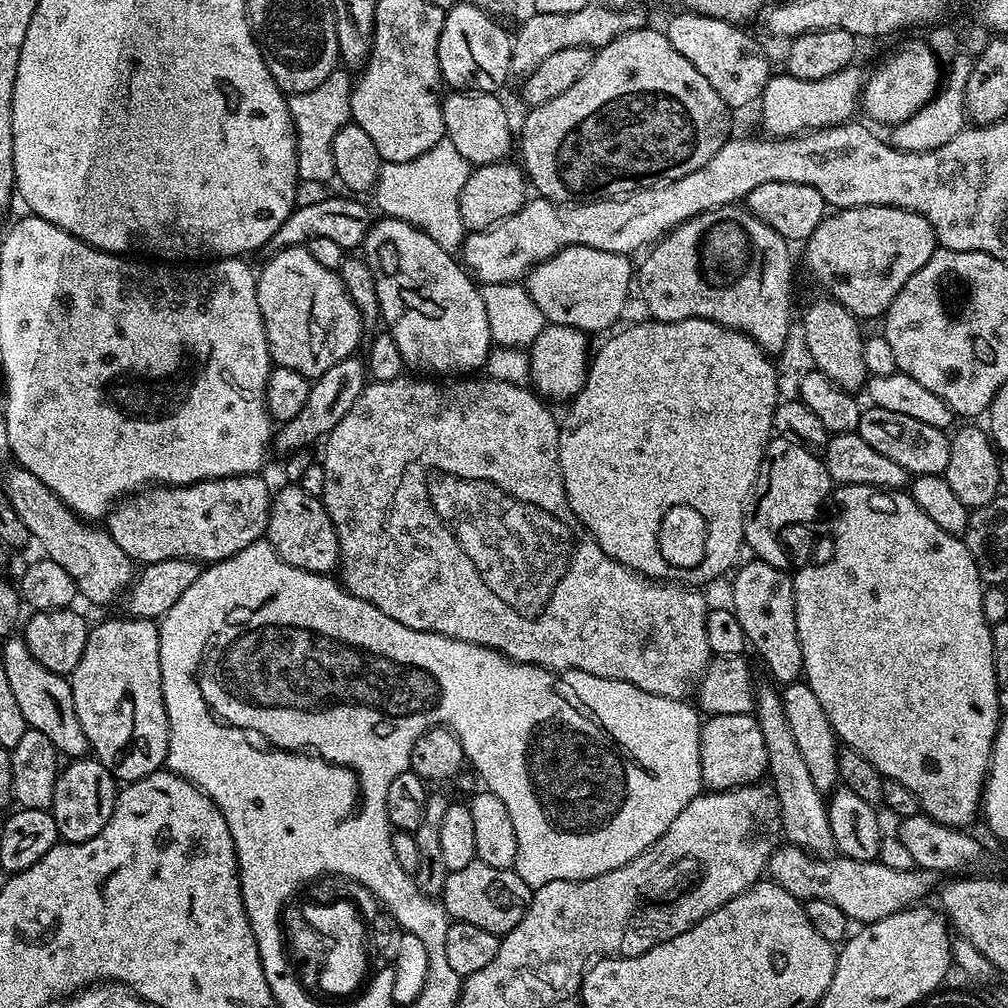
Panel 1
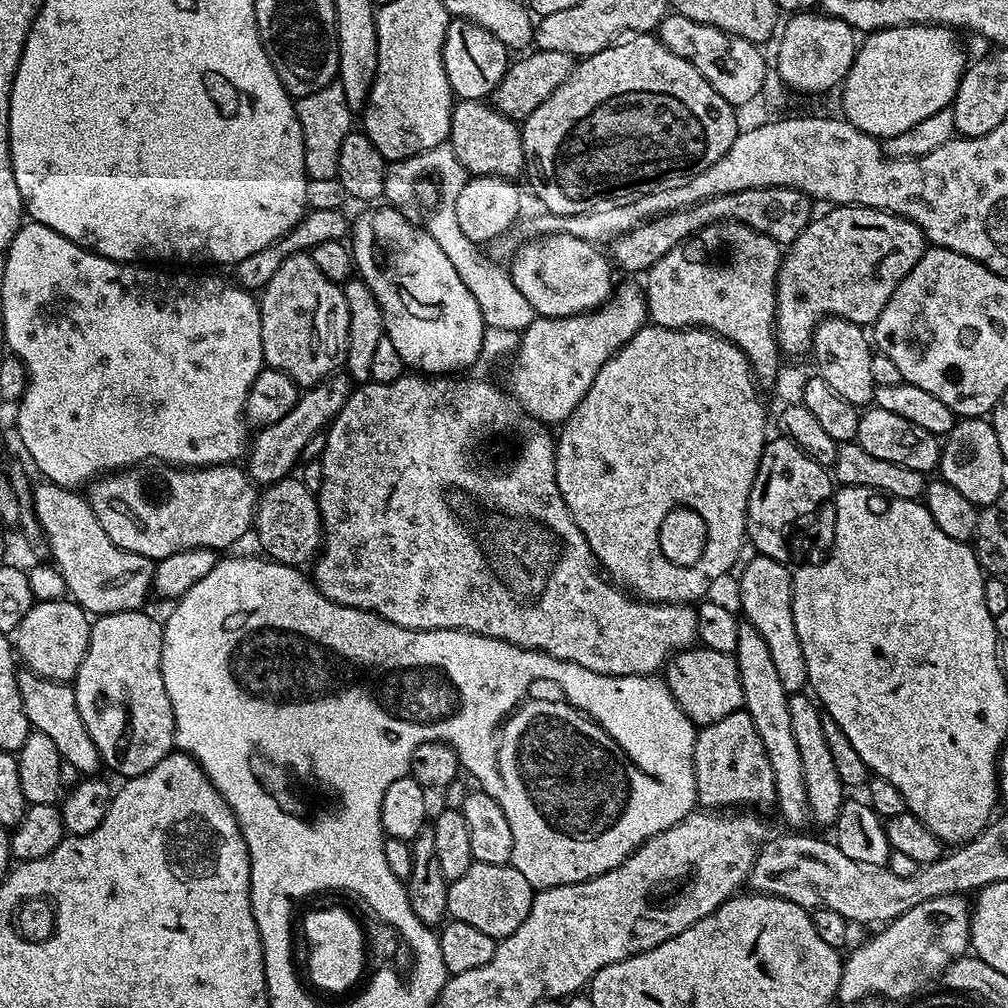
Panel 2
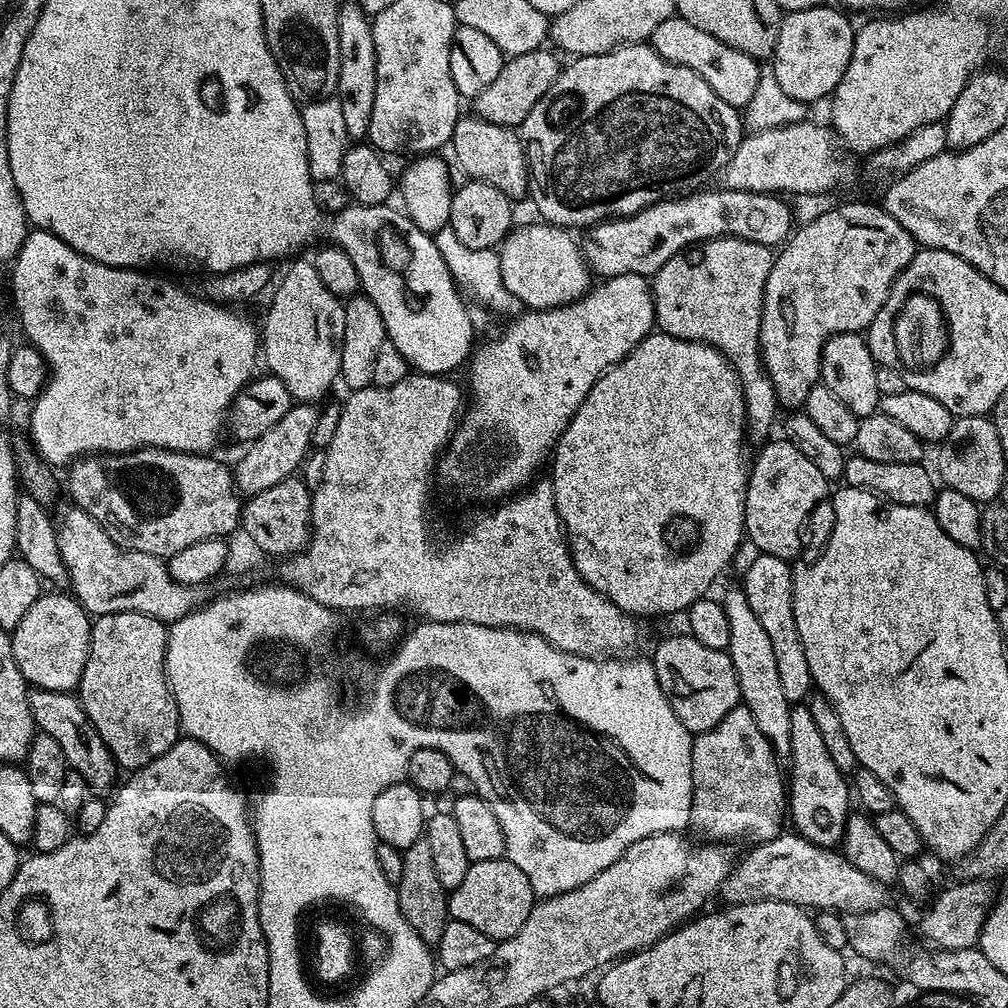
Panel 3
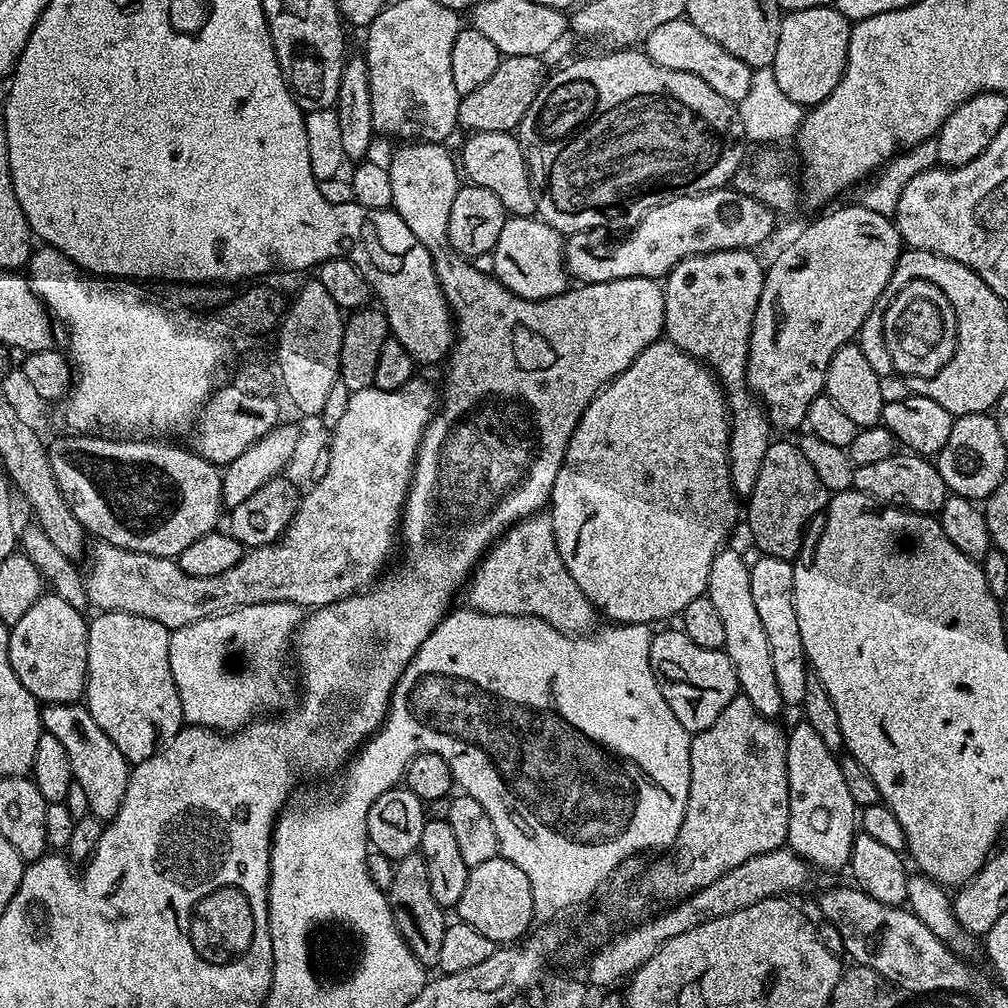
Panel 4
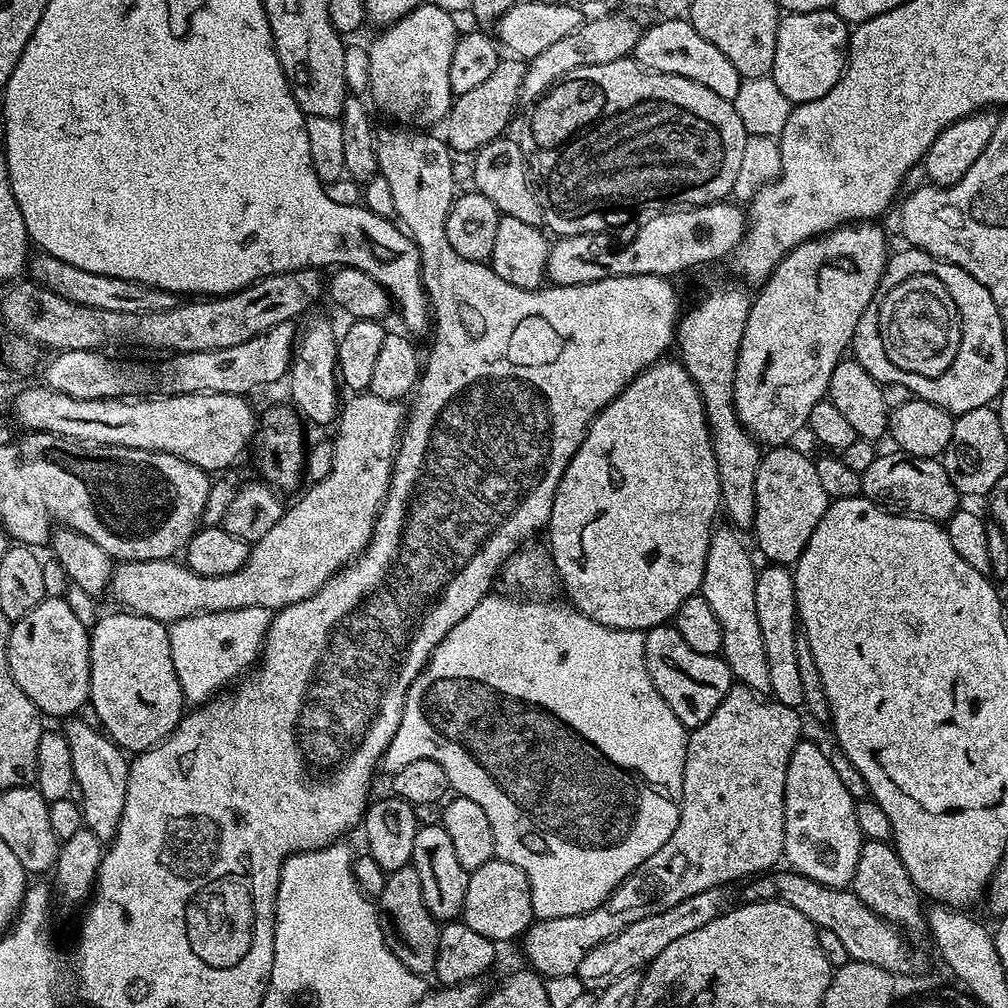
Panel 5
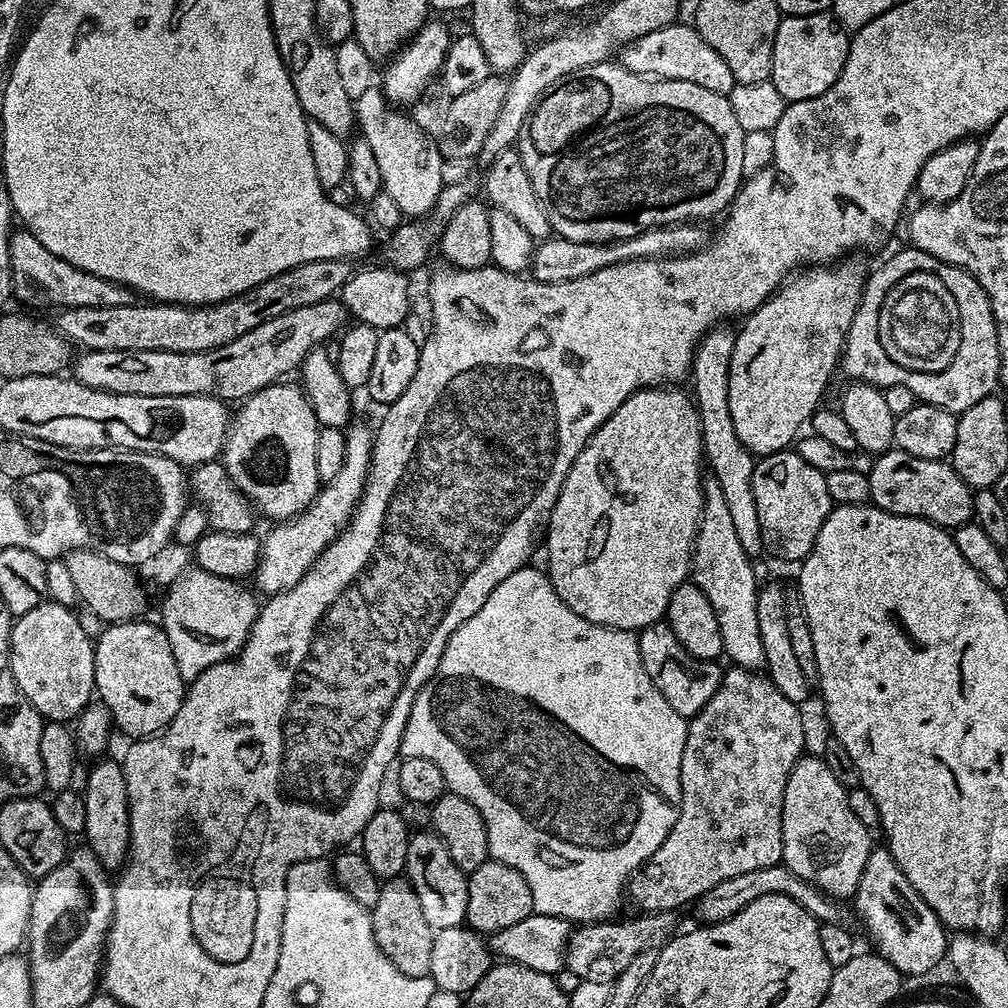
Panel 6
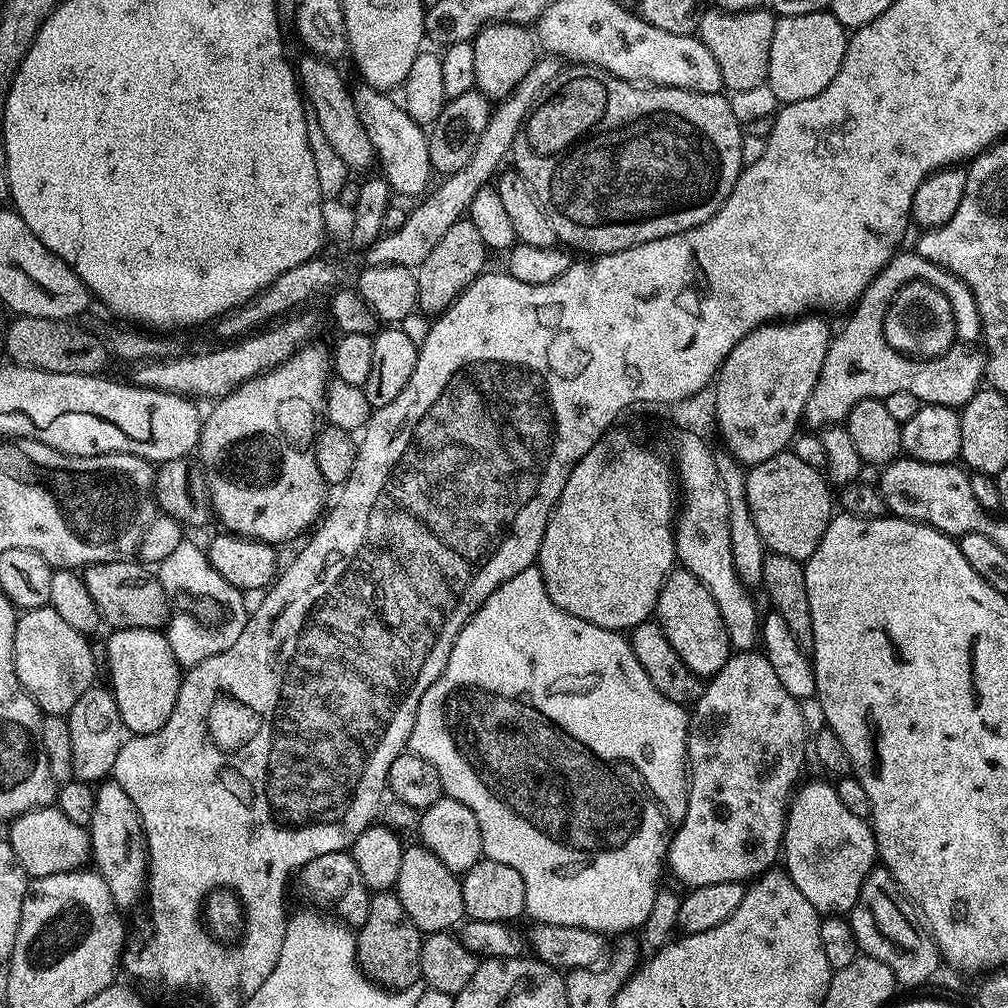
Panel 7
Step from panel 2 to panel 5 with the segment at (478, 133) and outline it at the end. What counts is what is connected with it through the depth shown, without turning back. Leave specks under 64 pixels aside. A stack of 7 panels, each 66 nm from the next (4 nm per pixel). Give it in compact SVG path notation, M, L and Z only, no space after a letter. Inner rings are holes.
M501 138L491 140L475 153L472 164L472 180L475 191L482 193L500 211L501 216L519 218L526 226L540 228L544 224L544 205L533 181L524 151L515 139ZM529 180L529 181L528 181ZM532 183L532 184L531 184Z

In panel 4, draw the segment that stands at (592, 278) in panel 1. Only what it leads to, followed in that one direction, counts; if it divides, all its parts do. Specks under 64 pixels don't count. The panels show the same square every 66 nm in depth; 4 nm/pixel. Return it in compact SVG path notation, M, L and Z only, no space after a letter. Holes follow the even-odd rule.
M509 215L490 253L495 279L524 300L548 300L562 295L570 287L568 269L564 267L564 241L561 232L535 215Z

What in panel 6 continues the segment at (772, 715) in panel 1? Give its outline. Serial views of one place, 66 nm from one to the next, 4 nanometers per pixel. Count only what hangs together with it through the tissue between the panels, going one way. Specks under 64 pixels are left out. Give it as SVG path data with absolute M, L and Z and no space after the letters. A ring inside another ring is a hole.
M711 478L703 481L704 514L700 518L700 528L692 545L691 583L696 584L710 598L710 606L714 606L718 618L718 630L722 630L722 646L724 656L732 659L731 663L738 668L747 668L749 672L760 672L766 662L766 650L762 650L762 633L758 630L758 583L752 573L753 561L742 550L738 542L738 534L734 531L734 521L730 519L730 509L726 506L726 498L722 498L722 486Z

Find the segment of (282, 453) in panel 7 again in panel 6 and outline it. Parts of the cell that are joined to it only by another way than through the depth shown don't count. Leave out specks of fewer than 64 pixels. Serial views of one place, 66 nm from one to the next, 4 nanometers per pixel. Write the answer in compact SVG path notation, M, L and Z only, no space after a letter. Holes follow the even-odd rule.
M277 382L272 384L269 388L258 390L254 395L248 397L239 405L240 408L235 409L234 415L231 417L230 425L228 427L228 436L224 440L224 451L222 453L222 463L224 465L224 473L232 479L232 484L239 492L246 497L246 499L258 506L259 511L272 519L272 522L283 522L297 516L302 510L306 510L310 506L310 502L316 497L317 492L322 487L322 481L318 478L318 461L314 458L314 450L318 450L318 434L320 433L322 425L316 421L316 415L312 409L312 403L308 400L308 396L299 383L293 382Z

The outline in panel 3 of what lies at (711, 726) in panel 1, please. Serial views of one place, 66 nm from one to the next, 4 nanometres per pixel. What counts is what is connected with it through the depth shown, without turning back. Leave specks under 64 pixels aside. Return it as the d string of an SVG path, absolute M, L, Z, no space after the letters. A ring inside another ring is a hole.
M737 706L734 710L730 710L730 714L726 714L726 718L722 718L722 722L718 722L718 726L699 733L692 742L691 827L693 829L696 827L704 835L701 837L708 842L729 842L728 840L752 840L748 842L759 842L761 840L772 840L775 836L781 835L782 829L785 827L783 824L786 824L788 796L786 795L786 776L785 773L784 776L780 773L780 768L782 768L781 761L777 760L776 751L770 746L766 734L762 734L762 730L758 730L758 722L754 722L754 714L750 714L750 710L743 706Z

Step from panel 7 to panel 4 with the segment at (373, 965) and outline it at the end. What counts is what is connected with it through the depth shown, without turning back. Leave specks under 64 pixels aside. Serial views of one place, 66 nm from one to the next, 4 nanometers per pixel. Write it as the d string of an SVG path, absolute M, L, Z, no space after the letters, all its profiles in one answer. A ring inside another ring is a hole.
M419 851L412 852L406 858L395 861L394 882L386 889L388 905L394 914L394 922L400 931L400 937L410 946L414 958L425 966L439 965L442 954L442 934L446 927L445 909L434 902L434 894L430 890L430 878L426 874L426 862Z

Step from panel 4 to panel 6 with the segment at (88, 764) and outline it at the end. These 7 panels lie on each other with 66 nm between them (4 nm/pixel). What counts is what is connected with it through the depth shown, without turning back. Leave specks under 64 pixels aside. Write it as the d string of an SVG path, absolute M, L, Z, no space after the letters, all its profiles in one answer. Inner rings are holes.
M109 758L101 759L88 768L88 781L82 789L86 802L86 826L82 836L86 838L87 847L102 862L106 870L119 870L124 867L129 855L130 814L128 813L128 795L126 794L126 778L124 769Z

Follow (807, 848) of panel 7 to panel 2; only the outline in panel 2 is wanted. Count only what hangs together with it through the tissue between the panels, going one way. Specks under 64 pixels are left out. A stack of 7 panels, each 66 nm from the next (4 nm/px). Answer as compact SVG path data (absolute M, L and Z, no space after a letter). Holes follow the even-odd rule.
M808 694L789 695L788 705L790 727L794 729L794 742L798 742L798 754L802 754L802 774L806 778L806 798L811 823L835 825L838 810L846 799L846 789L838 778L838 769L834 767L830 746L826 746L826 734L822 734L821 705Z

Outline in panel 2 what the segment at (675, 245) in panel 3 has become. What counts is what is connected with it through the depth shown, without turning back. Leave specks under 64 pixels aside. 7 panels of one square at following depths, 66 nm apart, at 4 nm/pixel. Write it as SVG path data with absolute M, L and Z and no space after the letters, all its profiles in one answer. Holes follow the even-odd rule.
M755 188L754 190L738 190L734 194L715 196L703 200L689 208L677 212L667 212L664 216L655 216L644 224L639 224L634 230L616 236L610 241L610 259L617 269L624 272L647 273L648 269L664 258L670 250L679 248L686 240L692 239L696 233L706 226L717 224L723 220L737 220L753 228L758 234L769 236L775 244L791 246L798 234L806 230L806 226L814 219L813 201L805 192L793 188Z

